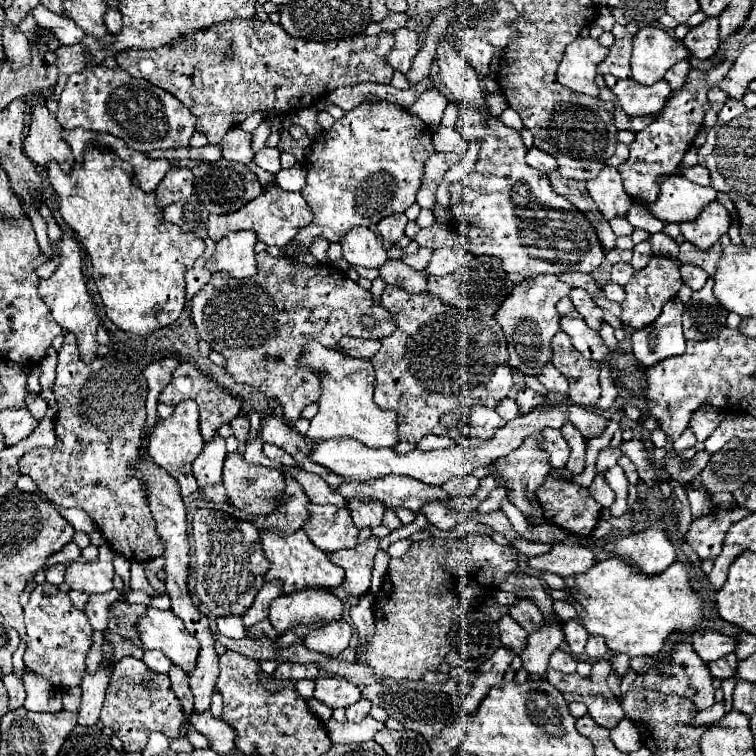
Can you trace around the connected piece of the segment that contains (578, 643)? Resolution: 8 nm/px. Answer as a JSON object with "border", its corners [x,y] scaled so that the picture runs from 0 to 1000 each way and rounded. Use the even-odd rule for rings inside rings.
{"border":[[[753,819],[753,821],[747,821],[747,843],[750,843],[755,864],[769,866],[774,858],[774,851],[779,845],[776,832],[763,819]]]}

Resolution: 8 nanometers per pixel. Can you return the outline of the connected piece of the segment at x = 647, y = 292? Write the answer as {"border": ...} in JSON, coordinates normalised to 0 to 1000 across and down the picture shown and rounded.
{"border":[[[864,337],[861,345],[856,348],[856,353],[840,358],[835,372],[827,377],[829,393],[821,401],[821,425],[837,435],[848,435],[848,433],[864,427],[872,419],[880,398],[890,396],[896,390],[896,385],[901,382],[901,377],[903,377],[903,372],[898,364],[896,345],[890,345],[880,337]]]}

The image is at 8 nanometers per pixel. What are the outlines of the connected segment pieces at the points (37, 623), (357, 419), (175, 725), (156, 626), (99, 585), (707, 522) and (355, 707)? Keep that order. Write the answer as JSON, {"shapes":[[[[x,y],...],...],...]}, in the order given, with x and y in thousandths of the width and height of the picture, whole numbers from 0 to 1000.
{"shapes":[[[[52,771],[38,798],[33,800],[33,829],[36,829],[36,861],[33,861],[33,885],[46,888],[65,898],[75,911],[99,909],[107,903],[112,869],[120,856],[118,819],[110,808],[99,806],[91,787],[78,782],[67,771]]],[[[409,454],[398,478],[401,478],[401,483],[414,485],[425,493],[430,491],[427,507],[425,507],[427,520],[422,525],[422,546],[411,554],[406,578],[411,578],[417,583],[464,578],[491,594],[522,591],[528,586],[522,544],[507,544],[493,530],[496,493],[485,475],[462,475],[448,464],[433,462],[422,454]]],[[[165,869],[152,880],[144,919],[134,938],[134,956],[149,964],[149,970],[160,978],[165,996],[187,996],[202,967],[213,967],[221,975],[242,972],[242,940],[226,914],[224,896],[202,890],[179,869]]],[[[194,806],[194,813],[184,819],[181,832],[184,832],[192,858],[213,858],[229,874],[229,880],[239,882],[242,888],[247,888],[247,893],[253,893],[253,888],[258,885],[261,869],[263,869],[263,848],[245,832],[237,816],[231,816],[226,808]]],[[[139,718],[131,724],[128,742],[97,742],[89,750],[86,771],[94,779],[110,782],[115,787],[142,784],[149,779],[149,737],[152,731]]],[[[972,671],[964,676],[946,673],[935,684],[914,689],[906,716],[925,734],[925,739],[946,739],[956,724],[956,710],[967,692],[988,684],[991,676],[985,671]]],[[[478,922],[475,930],[467,930],[464,935],[459,935],[459,951],[475,956],[480,948],[485,948],[488,938],[491,938],[491,927],[485,927],[485,925]]]]}

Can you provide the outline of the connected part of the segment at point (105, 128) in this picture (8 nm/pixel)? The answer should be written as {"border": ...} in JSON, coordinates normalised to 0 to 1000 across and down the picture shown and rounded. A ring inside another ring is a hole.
{"border":[[[139,86],[112,91],[89,104],[75,136],[75,160],[83,171],[110,168],[115,173],[147,176],[187,202],[250,194],[250,184],[258,176],[258,152],[237,131],[194,104],[179,104],[163,91],[142,91]]]}

